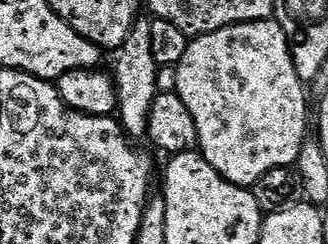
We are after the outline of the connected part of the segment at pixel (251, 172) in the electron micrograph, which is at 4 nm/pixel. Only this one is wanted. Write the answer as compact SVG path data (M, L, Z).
M275 18L270 20L259 20L258 22L246 22L245 24L231 24L222 30L214 30L210 34L202 34L189 39L186 54L182 54L182 62L174 69L176 84L174 91L186 102L186 107L190 110L190 115L194 117L194 126L198 128L198 151L214 170L222 178L226 178L230 183L236 184L240 188L251 189L253 184L275 168L292 168L300 159L300 151L304 145L308 132L308 96L304 93L305 81L298 78L298 70L292 61L292 51L288 45L286 34L282 26Z

